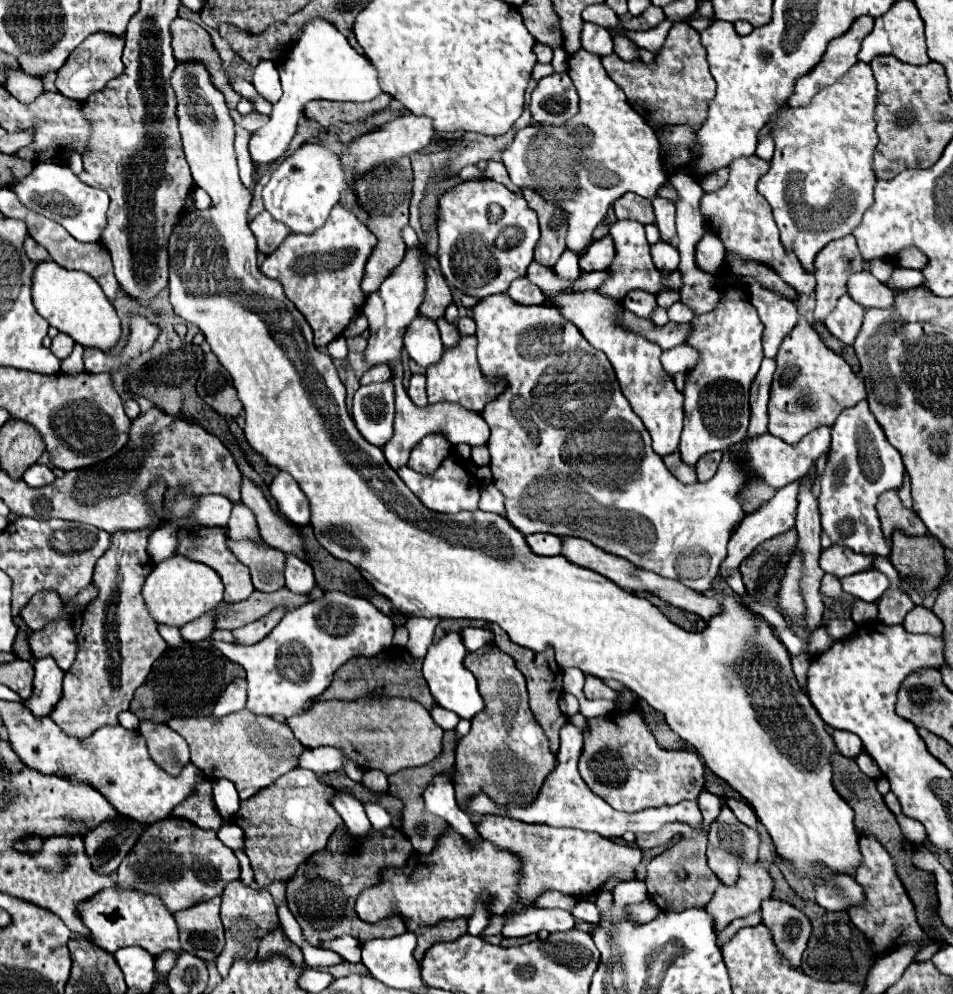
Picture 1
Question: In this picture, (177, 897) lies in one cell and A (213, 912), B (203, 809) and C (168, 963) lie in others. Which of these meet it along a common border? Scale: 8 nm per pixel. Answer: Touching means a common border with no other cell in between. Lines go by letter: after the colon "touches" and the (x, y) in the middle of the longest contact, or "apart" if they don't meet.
A: touches (197, 903)
B: touches (194, 823)
C: apart

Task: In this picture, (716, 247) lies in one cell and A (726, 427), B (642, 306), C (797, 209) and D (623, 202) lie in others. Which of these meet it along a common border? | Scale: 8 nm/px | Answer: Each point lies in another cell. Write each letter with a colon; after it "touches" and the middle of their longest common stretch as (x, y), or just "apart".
A: touches (719, 268)
B: apart
C: apart
D: apart

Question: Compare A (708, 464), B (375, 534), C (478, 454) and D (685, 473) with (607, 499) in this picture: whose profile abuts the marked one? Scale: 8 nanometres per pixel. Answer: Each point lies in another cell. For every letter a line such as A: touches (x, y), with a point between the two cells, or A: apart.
A: touches (715, 472)
B: touches (511, 524)
C: touches (489, 454)
D: touches (674, 475)

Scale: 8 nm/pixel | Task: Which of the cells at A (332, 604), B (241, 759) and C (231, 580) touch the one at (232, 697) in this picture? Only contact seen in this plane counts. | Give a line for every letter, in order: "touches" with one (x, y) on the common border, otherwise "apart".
A: touches (246, 693)
B: touches (225, 714)
C: apart

